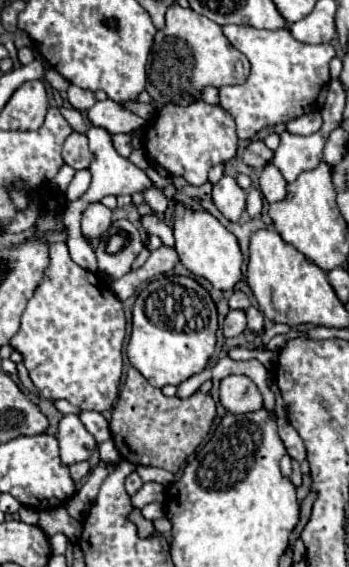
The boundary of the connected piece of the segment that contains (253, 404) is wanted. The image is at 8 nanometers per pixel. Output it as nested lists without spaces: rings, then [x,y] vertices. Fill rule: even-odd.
[[[226,376],[220,380],[220,404],[228,412],[256,412],[262,408],[262,394],[258,392],[256,384],[246,376]]]

